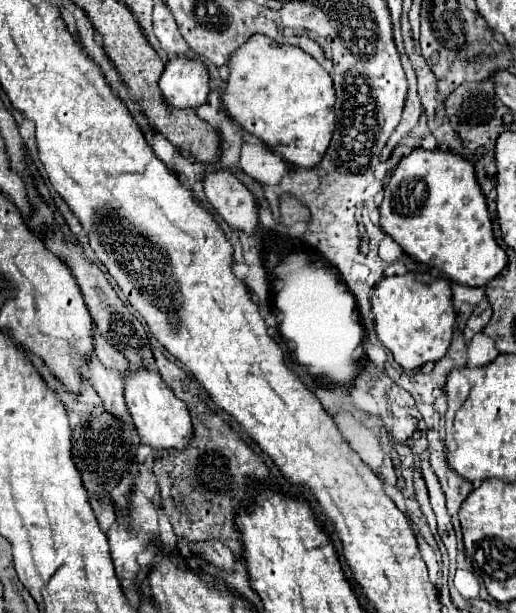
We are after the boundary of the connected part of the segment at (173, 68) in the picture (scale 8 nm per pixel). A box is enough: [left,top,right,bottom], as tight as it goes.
[160,56,210,108]

